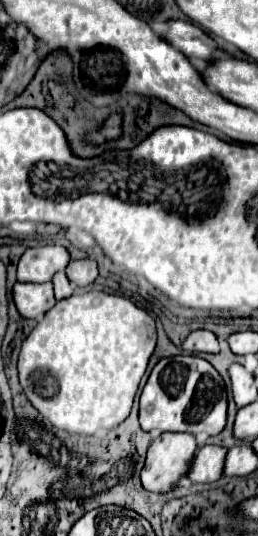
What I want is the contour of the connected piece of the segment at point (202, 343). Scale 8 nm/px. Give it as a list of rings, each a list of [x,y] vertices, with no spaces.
[[[195,330],[183,342],[183,350],[189,352],[189,354],[197,354],[197,352],[219,352],[219,340],[209,330]]]

